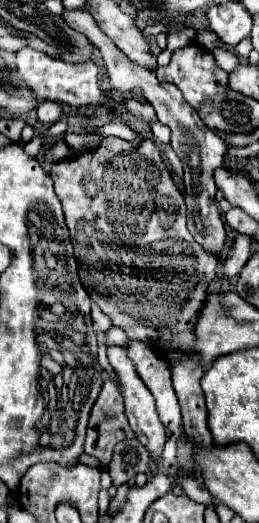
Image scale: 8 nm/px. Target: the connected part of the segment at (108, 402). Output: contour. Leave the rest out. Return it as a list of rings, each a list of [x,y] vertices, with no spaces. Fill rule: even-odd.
[[[105,380],[103,390],[91,410],[85,454],[99,458],[107,466],[115,444],[127,438],[135,438],[135,434],[125,416],[123,396],[113,380]]]

